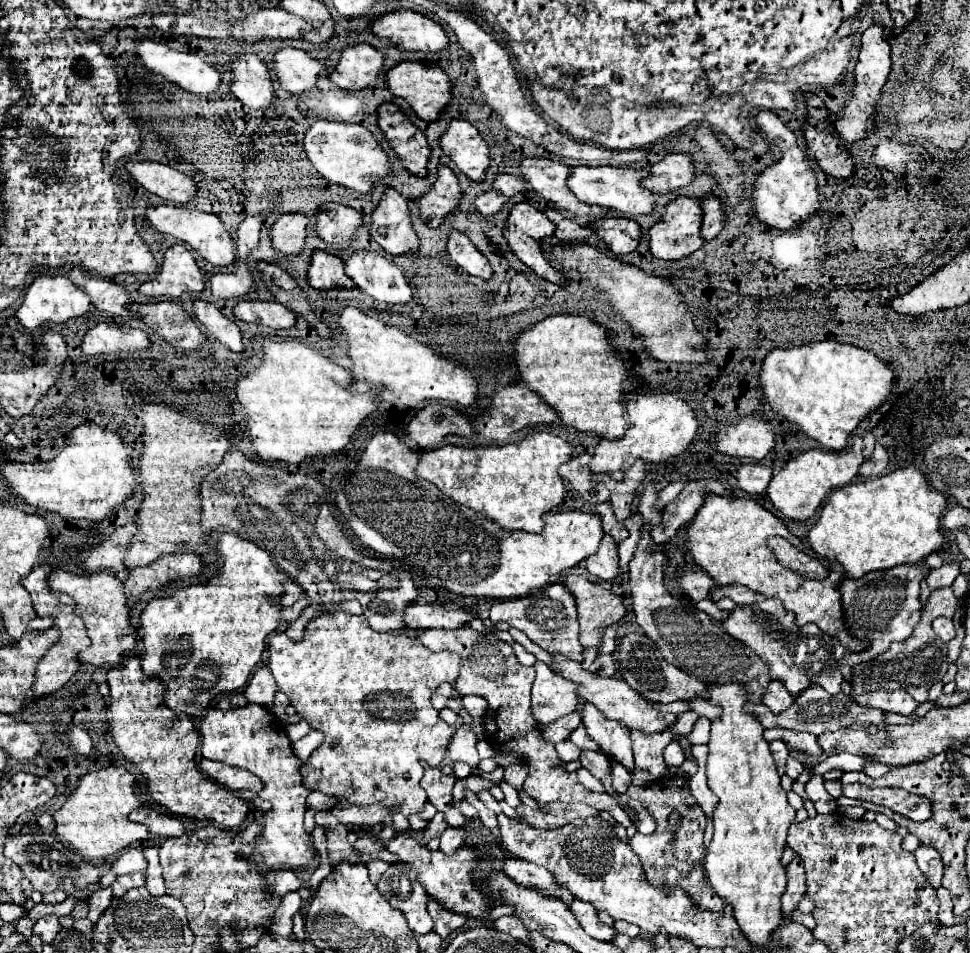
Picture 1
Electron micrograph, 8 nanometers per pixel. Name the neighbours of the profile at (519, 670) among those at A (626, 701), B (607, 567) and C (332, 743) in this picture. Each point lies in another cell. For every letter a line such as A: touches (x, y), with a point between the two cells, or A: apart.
A: apart
B: apart
C: touches (443, 649)

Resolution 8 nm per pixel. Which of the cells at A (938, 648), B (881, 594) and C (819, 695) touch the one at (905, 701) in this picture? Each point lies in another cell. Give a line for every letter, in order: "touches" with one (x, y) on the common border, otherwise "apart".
A: touches (891, 690)
B: apart
C: touches (867, 706)

